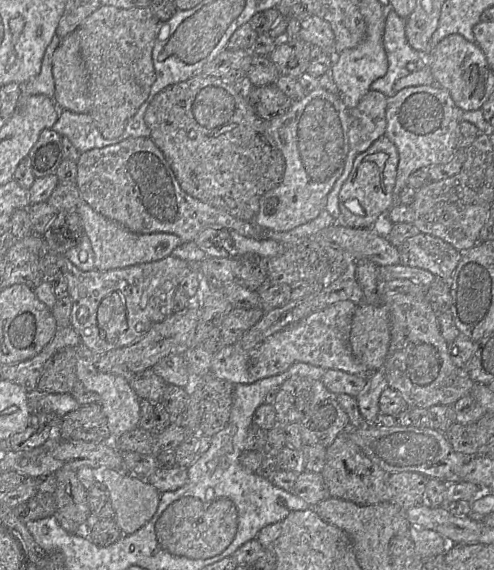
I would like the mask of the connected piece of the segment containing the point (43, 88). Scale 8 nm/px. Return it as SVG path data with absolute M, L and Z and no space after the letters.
M55 34L45 50L40 73L22 84L22 96L42 94L54 99L55 82L52 73L52 57L61 39Z

